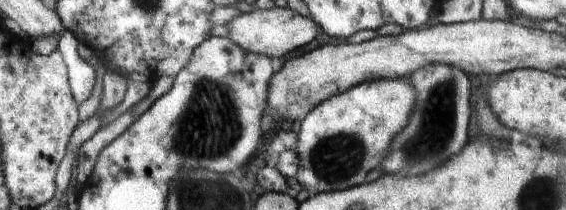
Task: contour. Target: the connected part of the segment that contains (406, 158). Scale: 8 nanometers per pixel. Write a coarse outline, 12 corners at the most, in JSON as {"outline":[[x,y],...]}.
{"outline":[[435,63],[385,173],[425,175],[467,145],[469,79]]}

